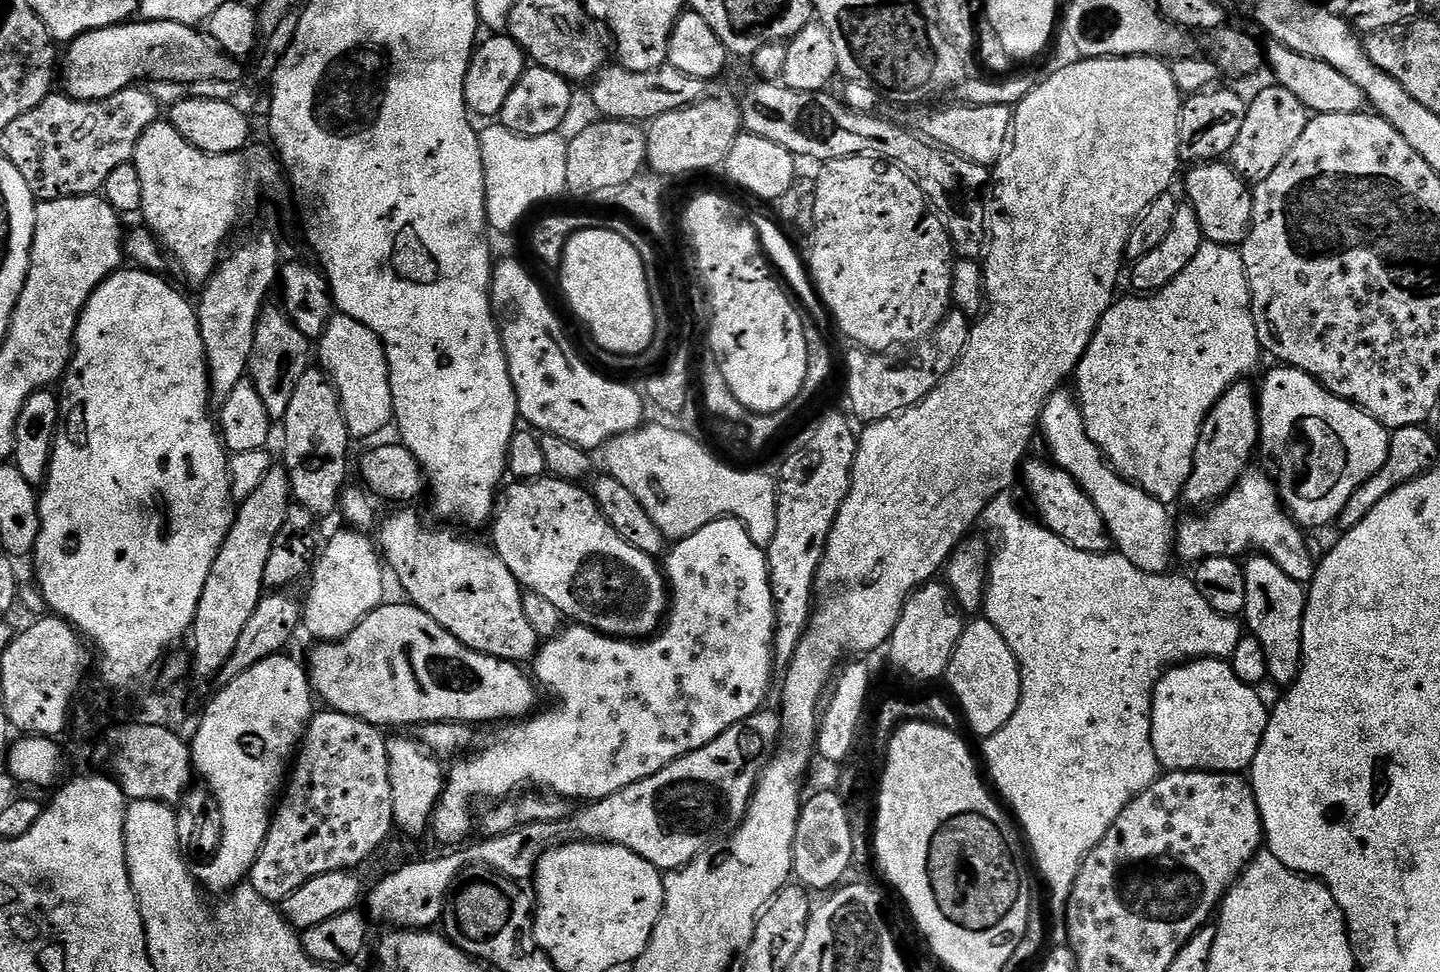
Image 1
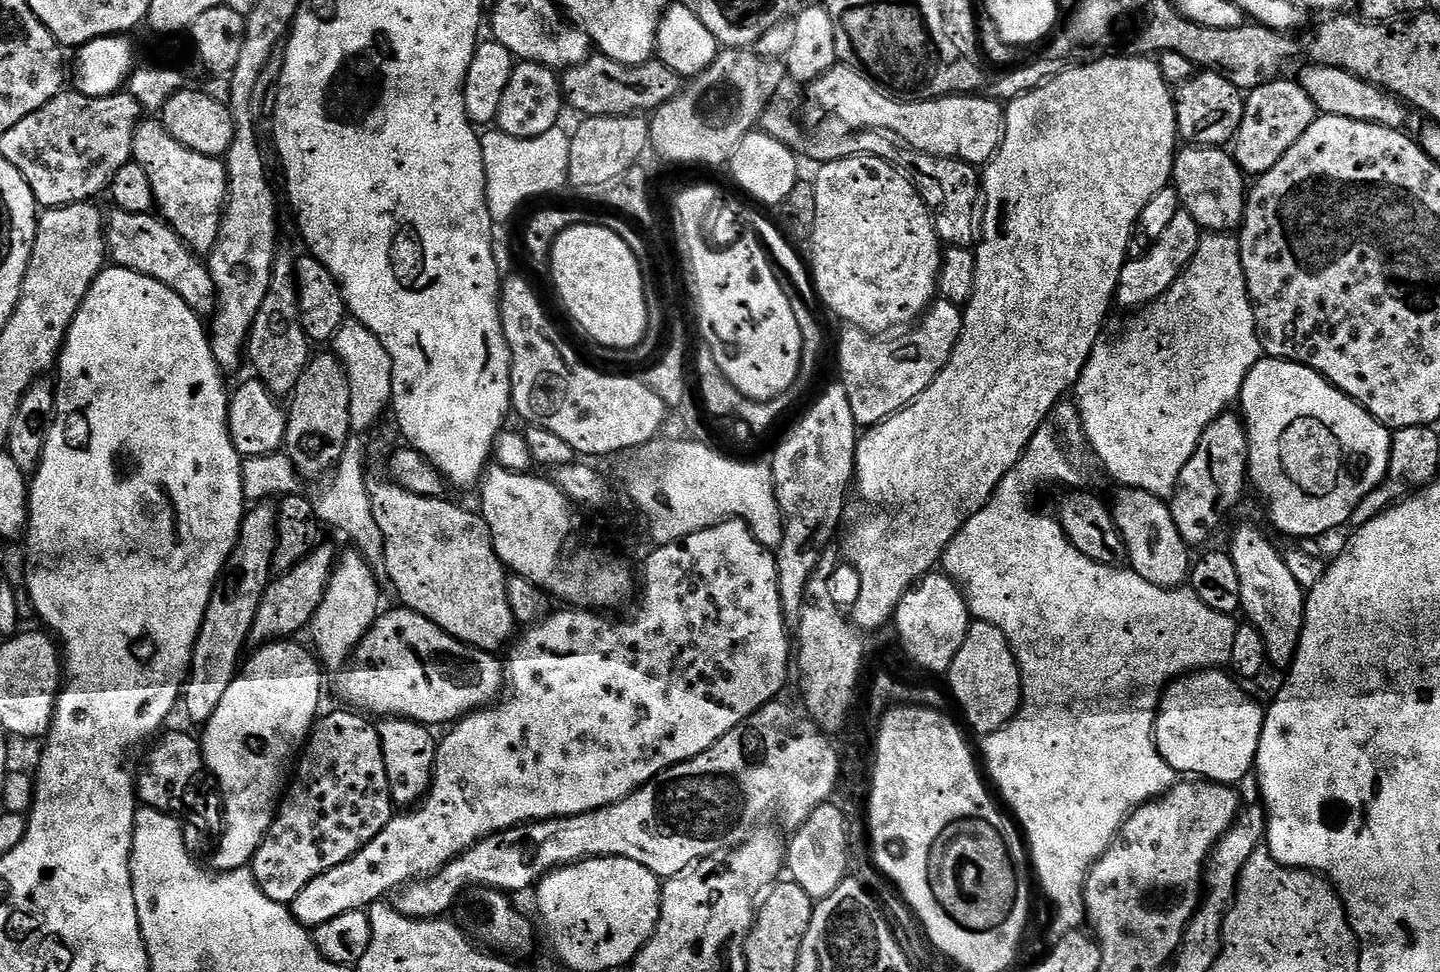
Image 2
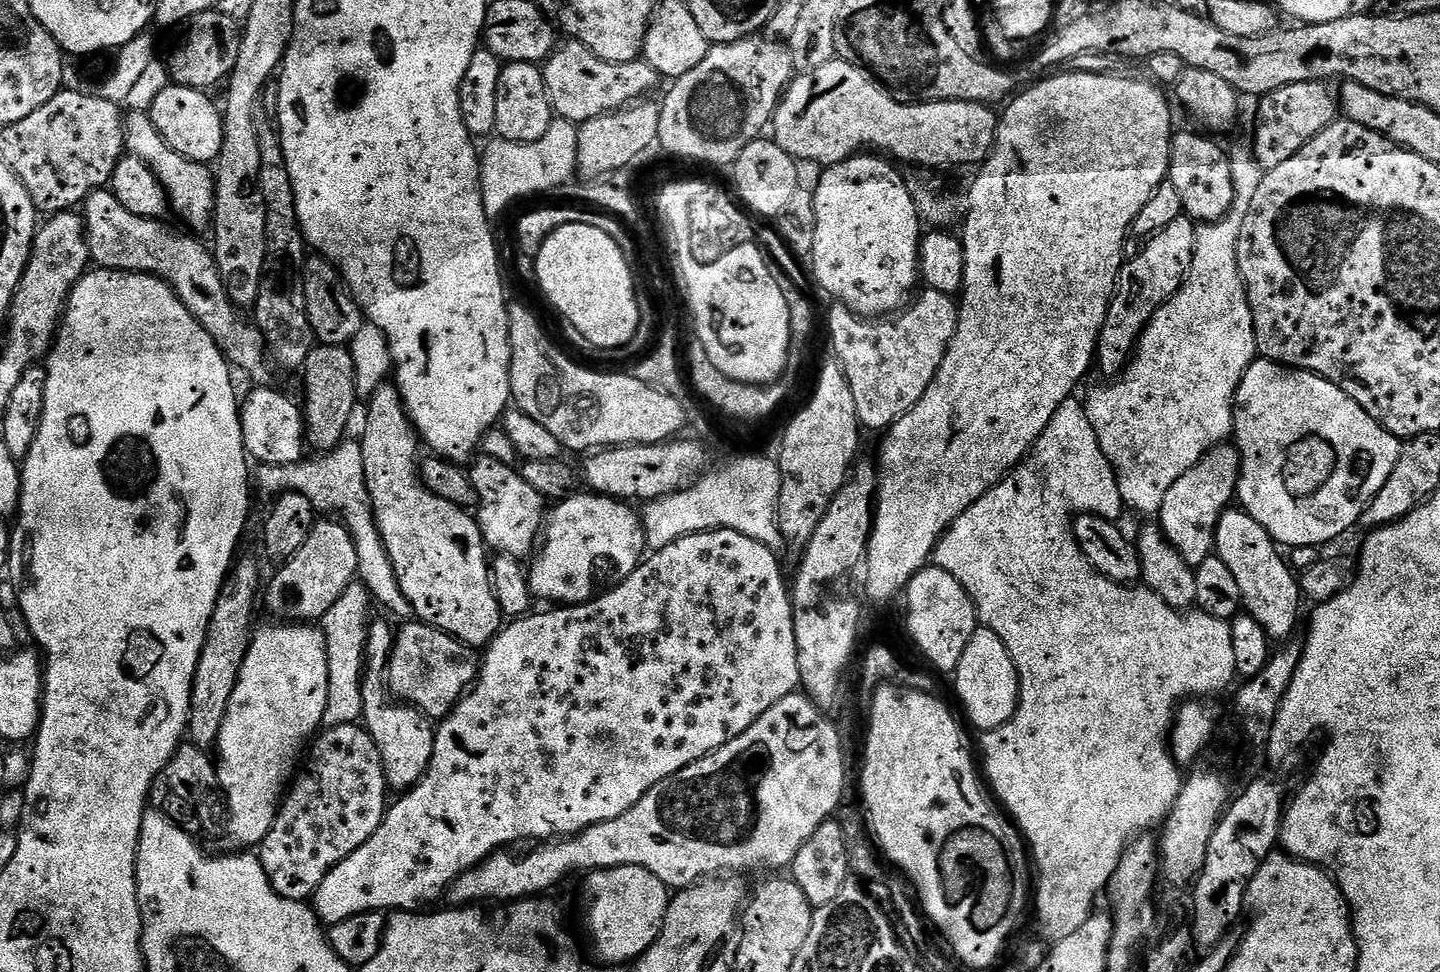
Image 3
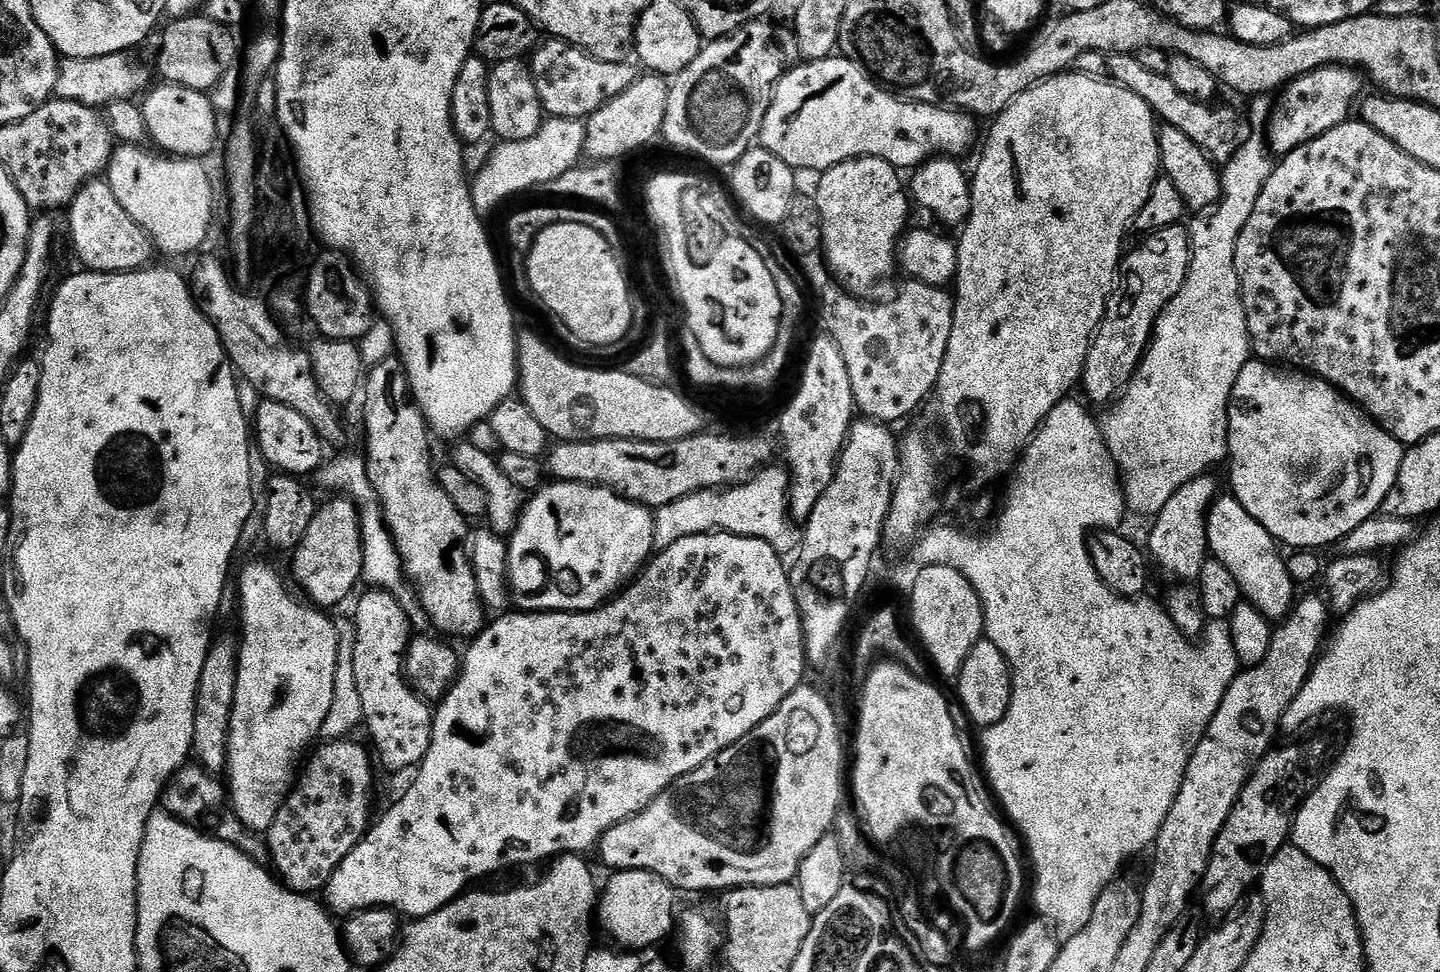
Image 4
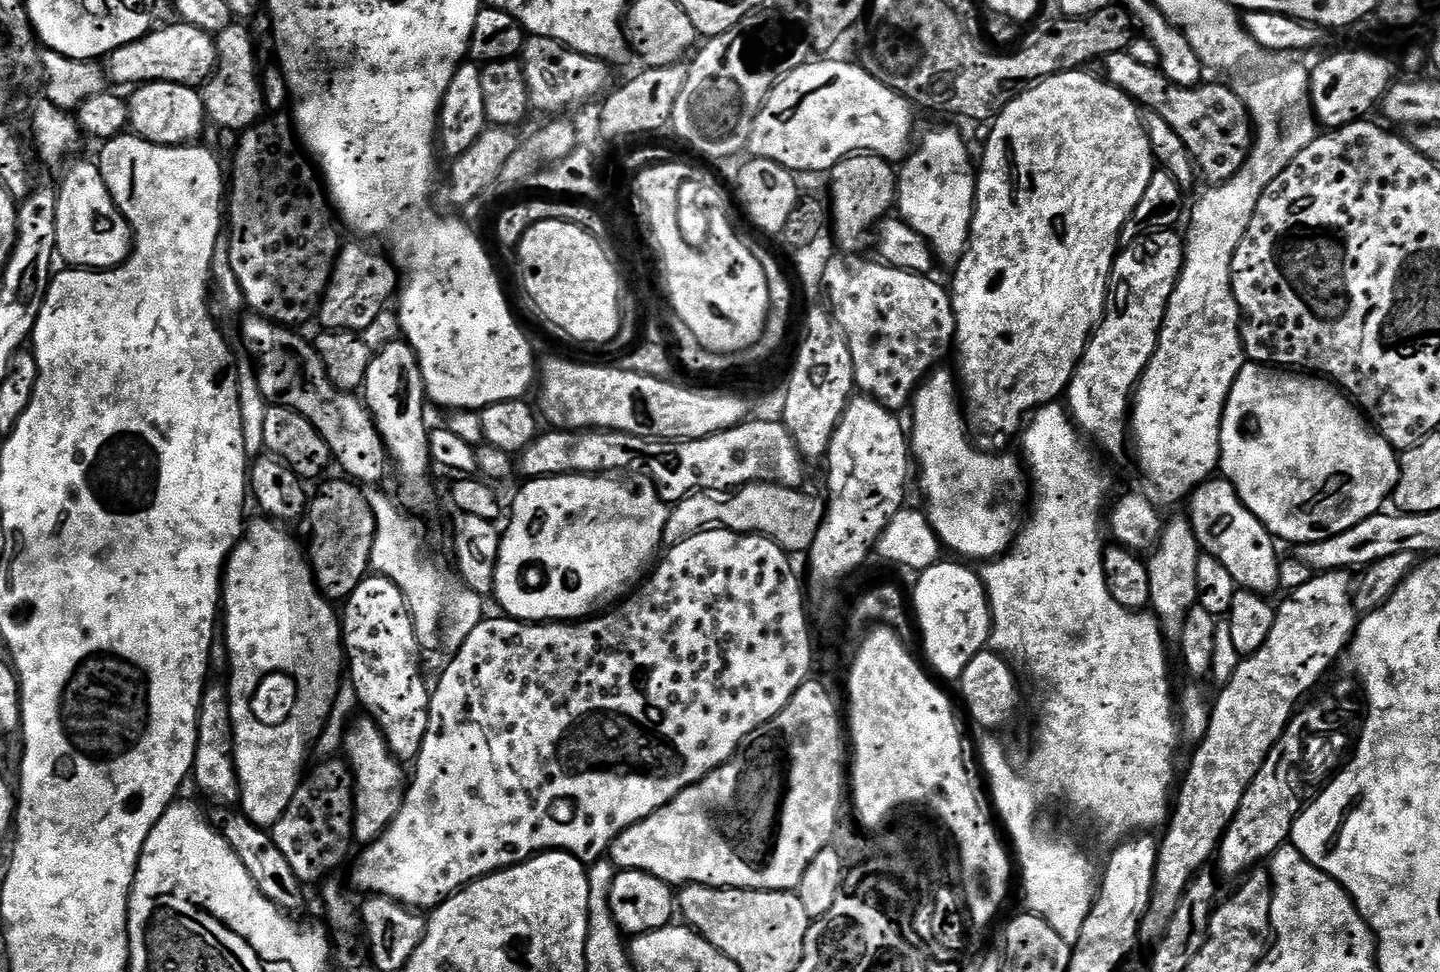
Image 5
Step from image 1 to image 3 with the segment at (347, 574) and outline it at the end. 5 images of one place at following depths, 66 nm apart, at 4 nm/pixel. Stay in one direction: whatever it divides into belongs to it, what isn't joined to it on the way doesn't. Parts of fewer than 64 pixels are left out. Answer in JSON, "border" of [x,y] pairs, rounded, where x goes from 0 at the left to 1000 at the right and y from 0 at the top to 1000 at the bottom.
{"border":[[[246,599],[235,615],[235,619],[232,623],[229,623],[229,628],[226,628],[224,638],[222,639],[221,645],[225,651],[226,677],[228,678],[228,709],[226,710],[225,749],[246,745],[253,736],[253,727],[251,726],[251,700],[254,690],[254,672],[256,670],[256,648],[253,643],[256,641],[257,633],[256,634],[256,629],[258,626],[260,626],[260,621],[256,612],[256,608],[253,606],[252,601]]]}

